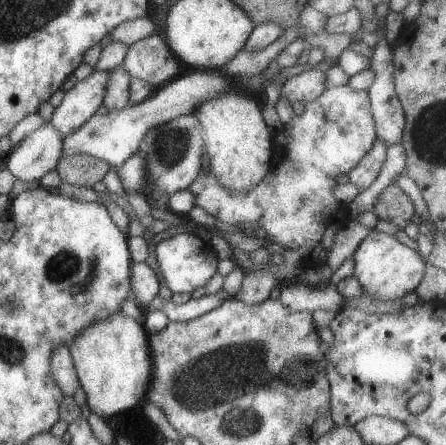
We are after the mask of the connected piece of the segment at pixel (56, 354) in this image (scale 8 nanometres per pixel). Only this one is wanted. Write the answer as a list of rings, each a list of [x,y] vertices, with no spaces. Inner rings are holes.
[[[59,345],[51,353],[50,367],[52,377],[64,396],[72,397],[79,387],[79,379],[74,369],[68,345]]]

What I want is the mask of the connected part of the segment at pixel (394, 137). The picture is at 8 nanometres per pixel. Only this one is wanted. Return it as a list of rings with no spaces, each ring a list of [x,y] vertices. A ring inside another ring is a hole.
[[[386,34],[380,38],[369,64],[375,78],[367,93],[377,138],[387,147],[390,144],[399,146],[406,126],[406,116],[395,90],[393,50],[386,41]]]

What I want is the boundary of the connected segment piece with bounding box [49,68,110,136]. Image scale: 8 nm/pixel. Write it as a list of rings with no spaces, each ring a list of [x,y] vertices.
[[[95,68],[88,78],[65,92],[62,104],[54,110],[49,121],[63,136],[81,128],[103,105],[109,72]]]

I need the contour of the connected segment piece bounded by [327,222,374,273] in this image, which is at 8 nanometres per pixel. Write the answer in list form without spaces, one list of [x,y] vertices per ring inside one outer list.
[[[349,222],[345,228],[342,228],[336,234],[333,250],[327,257],[327,265],[332,270],[332,273],[356,253],[358,246],[370,234],[370,231],[374,231],[374,229],[358,227],[353,222]]]

